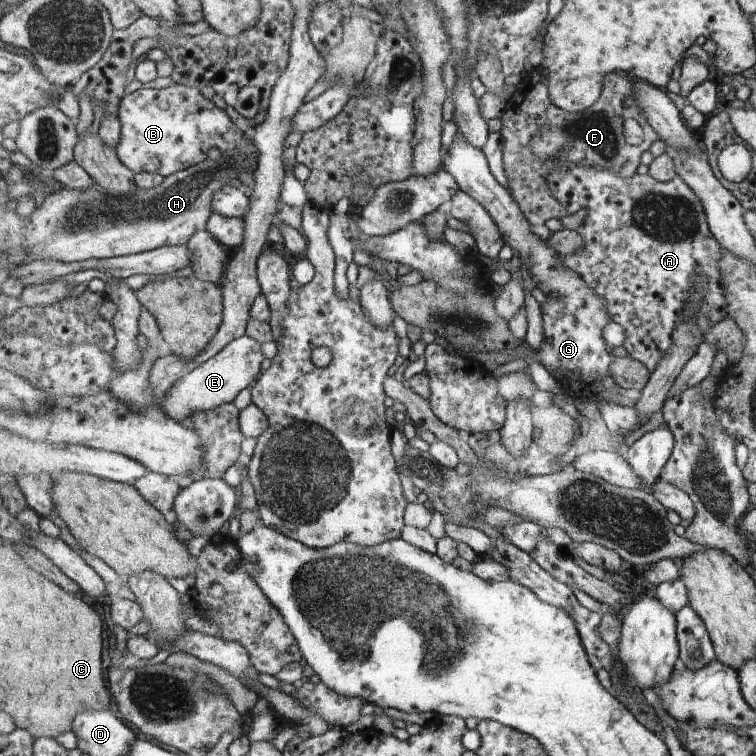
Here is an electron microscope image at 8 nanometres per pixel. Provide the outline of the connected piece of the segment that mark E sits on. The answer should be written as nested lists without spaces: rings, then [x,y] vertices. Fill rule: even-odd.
[[[245,334],[223,347],[215,356],[204,362],[199,368],[192,370],[168,391],[162,402],[162,407],[170,417],[177,422],[187,424],[196,417],[197,413],[207,413],[221,405],[233,403],[245,390],[252,387],[261,376],[265,354],[261,350],[261,343]]]

